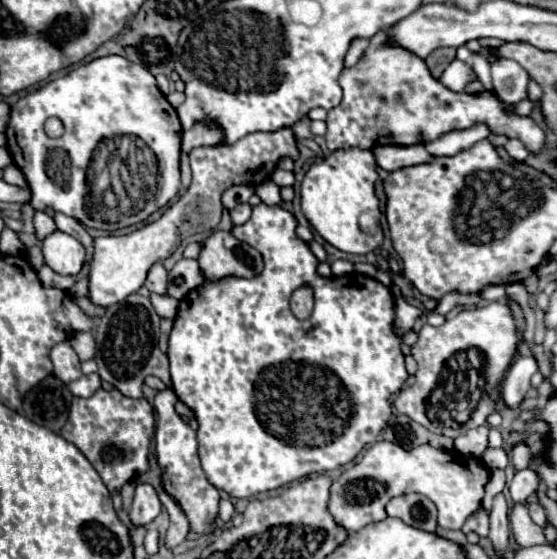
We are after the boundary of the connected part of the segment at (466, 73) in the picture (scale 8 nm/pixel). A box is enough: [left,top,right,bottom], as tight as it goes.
[439,59,477,93]

